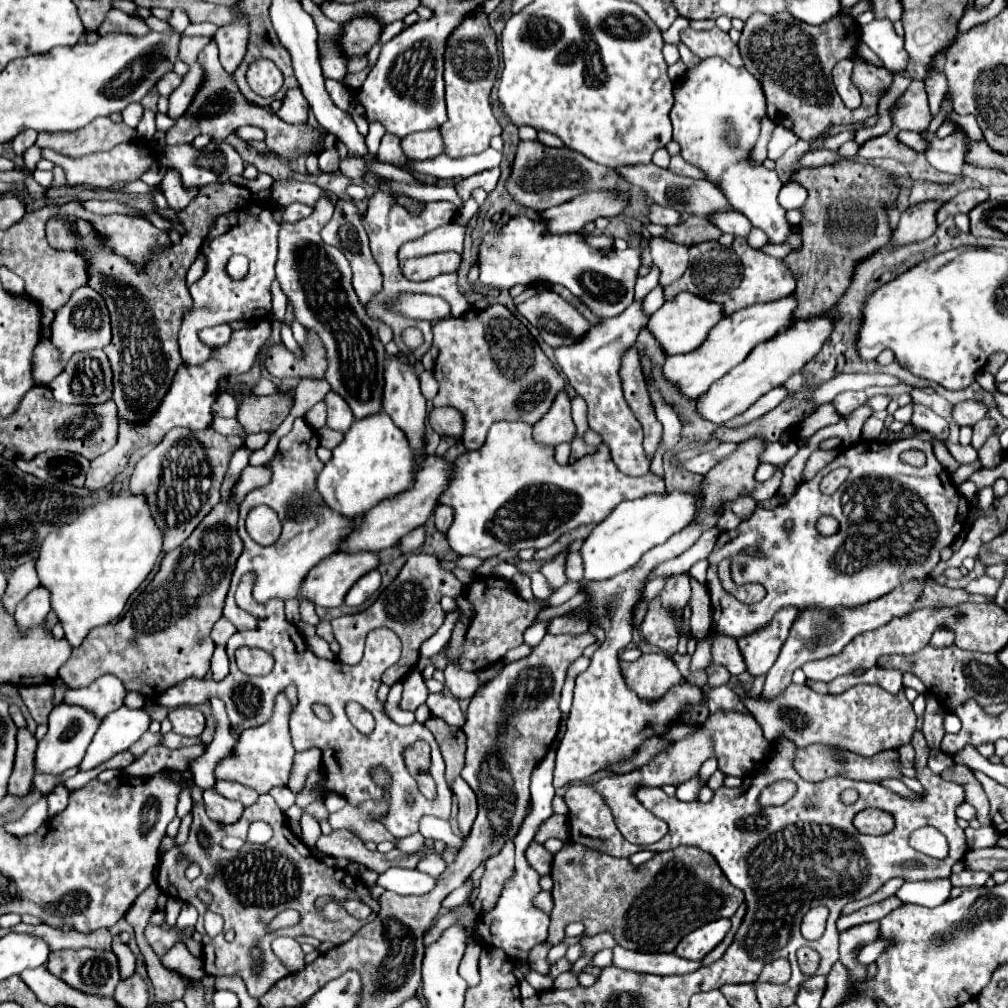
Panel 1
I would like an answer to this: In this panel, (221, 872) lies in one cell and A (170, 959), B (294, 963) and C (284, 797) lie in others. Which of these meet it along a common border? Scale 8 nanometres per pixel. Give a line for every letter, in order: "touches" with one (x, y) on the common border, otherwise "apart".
A: touches (202, 966)
B: touches (277, 955)
C: touches (276, 803)

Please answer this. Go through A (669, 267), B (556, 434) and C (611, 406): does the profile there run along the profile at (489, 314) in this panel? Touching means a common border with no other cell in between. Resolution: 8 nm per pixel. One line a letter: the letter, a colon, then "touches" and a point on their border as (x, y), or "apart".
A: apart
B: touches (549, 407)
C: touches (559, 370)

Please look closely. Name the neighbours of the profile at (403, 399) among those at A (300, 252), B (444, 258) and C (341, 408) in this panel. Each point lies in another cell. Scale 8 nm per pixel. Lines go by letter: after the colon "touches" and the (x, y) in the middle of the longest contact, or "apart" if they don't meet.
A: touches (383, 383)
B: apart
C: apart

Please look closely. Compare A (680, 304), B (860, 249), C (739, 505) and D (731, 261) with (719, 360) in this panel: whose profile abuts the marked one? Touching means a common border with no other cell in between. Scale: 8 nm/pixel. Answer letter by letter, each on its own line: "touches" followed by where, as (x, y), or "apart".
A: touches (700, 345)
B: touches (797, 307)
C: apart
D: touches (761, 302)

